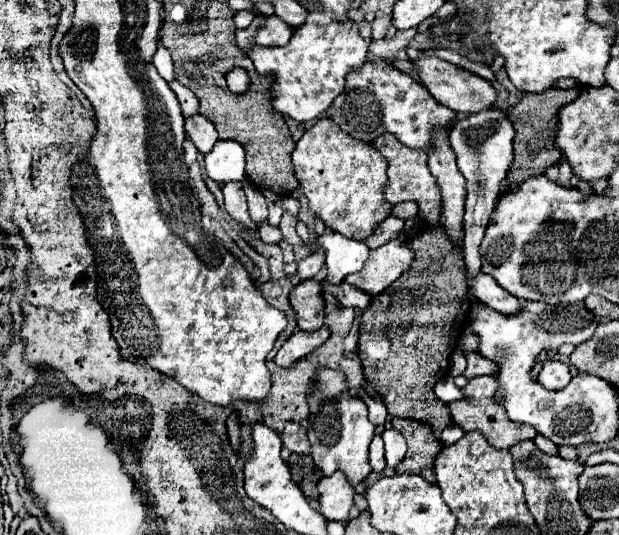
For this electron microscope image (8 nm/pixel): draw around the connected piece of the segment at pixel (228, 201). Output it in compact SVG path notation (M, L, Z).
M230 181L222 187L224 193L224 209L242 225L250 227L252 231L256 231L256 223L250 219L248 215L248 207L246 207L246 197L244 197L244 189L242 183L238 181Z

